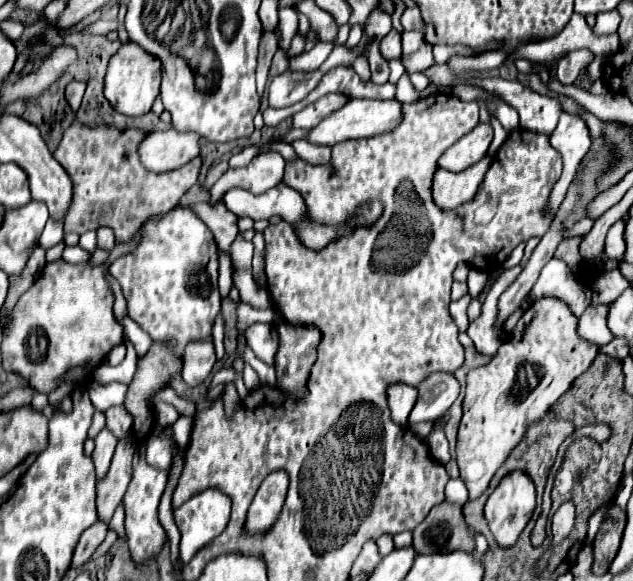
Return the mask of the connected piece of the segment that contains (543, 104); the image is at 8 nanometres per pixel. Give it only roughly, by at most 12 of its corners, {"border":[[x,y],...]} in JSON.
{"border":[[475,80],[517,108],[521,128],[551,134],[563,106],[517,80]]}

